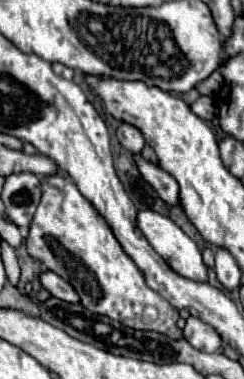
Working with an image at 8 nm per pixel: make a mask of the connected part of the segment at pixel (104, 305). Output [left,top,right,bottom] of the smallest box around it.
[26,175,182,339]

